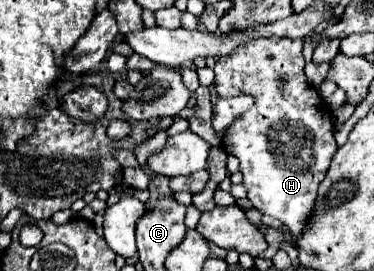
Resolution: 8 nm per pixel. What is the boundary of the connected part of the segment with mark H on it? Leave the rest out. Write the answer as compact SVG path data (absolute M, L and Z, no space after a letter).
M266 38L262 42L250 42L248 46L240 46L234 54L226 56L226 58L220 58L214 66L214 72L216 72L216 88L218 88L218 94L220 96L242 96L242 94L250 94L254 98L254 106L242 114L242 118L238 118L238 122L234 122L230 128L228 128L228 136L222 140L224 142L224 148L228 154L236 156L240 160L240 172L244 174L244 186L248 190L248 198L252 200L252 204L262 212L262 214L268 214L268 216L274 216L278 218L280 222L284 222L292 234L304 234L310 226L310 218L314 216L314 210L316 210L316 198L318 198L318 184L322 182L328 166L330 166L330 160L332 156L336 154L338 150L338 144L334 140L334 120L332 120L332 112L330 108L322 102L320 94L316 92L314 86L310 86L306 82L306 76L304 76L304 58L302 58L302 40L292 40L292 38Z

